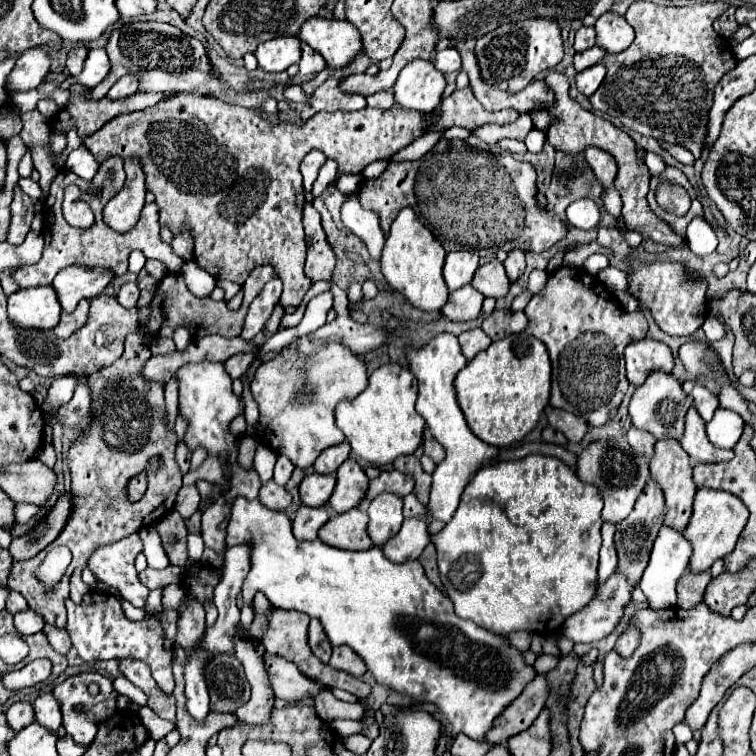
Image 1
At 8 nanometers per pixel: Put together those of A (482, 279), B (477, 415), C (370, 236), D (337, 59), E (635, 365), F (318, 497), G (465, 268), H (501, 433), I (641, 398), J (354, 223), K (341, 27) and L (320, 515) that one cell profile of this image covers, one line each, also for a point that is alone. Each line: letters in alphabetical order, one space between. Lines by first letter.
A
B H
C J
D K
E
F
G
I
L

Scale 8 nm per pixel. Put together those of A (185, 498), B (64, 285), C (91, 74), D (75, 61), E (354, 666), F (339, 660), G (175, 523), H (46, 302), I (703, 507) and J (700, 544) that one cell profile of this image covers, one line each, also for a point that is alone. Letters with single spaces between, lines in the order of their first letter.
A
B
C
D
E F
G
H
I J

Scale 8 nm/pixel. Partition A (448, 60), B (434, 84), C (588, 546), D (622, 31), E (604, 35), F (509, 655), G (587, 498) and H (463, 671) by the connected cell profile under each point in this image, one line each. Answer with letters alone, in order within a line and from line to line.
A
B
C G
D E
F H

